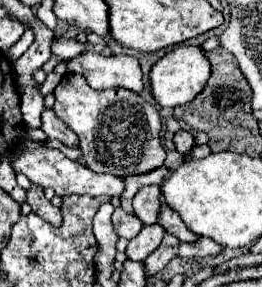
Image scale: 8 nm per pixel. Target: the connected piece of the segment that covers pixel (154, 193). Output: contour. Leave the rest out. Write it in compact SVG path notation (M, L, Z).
M144 186L132 200L134 214L142 220L142 224L156 224L156 216L160 210L160 186Z

